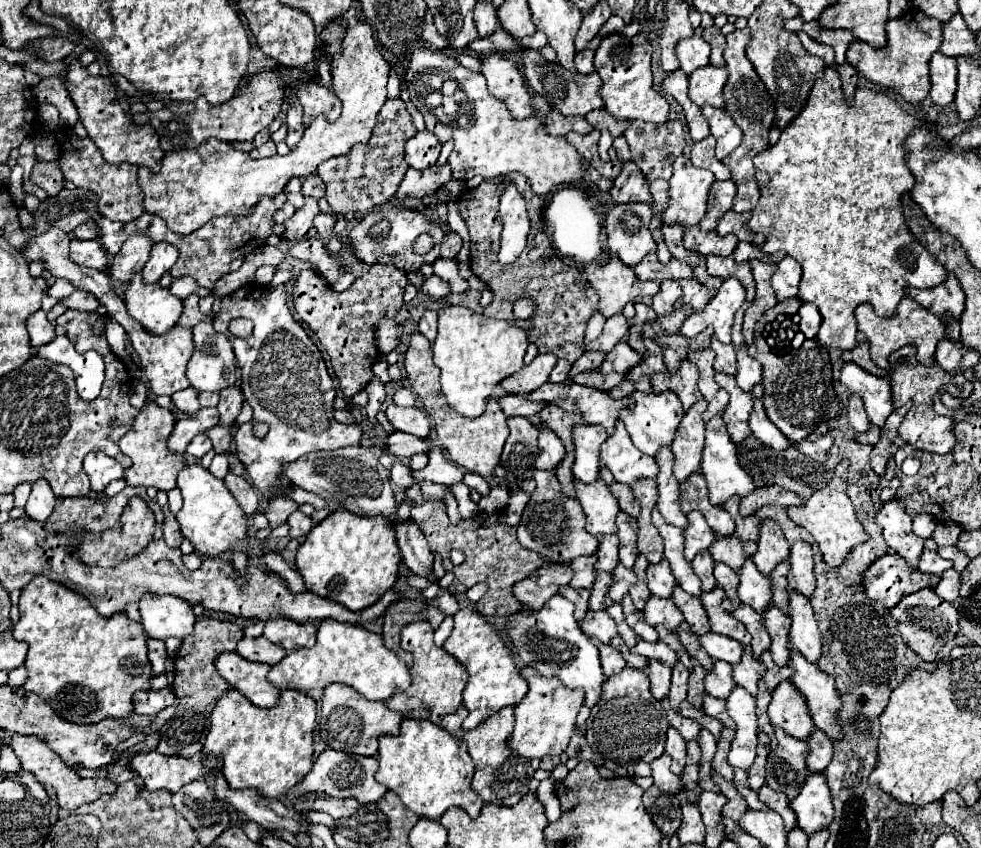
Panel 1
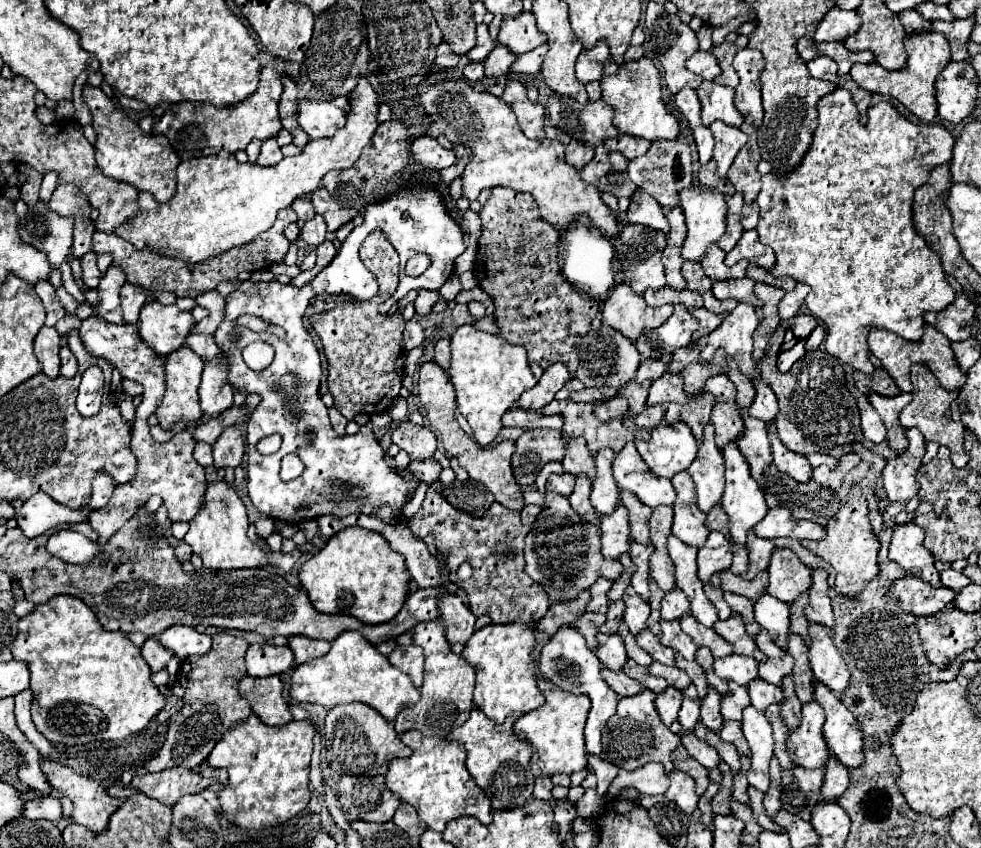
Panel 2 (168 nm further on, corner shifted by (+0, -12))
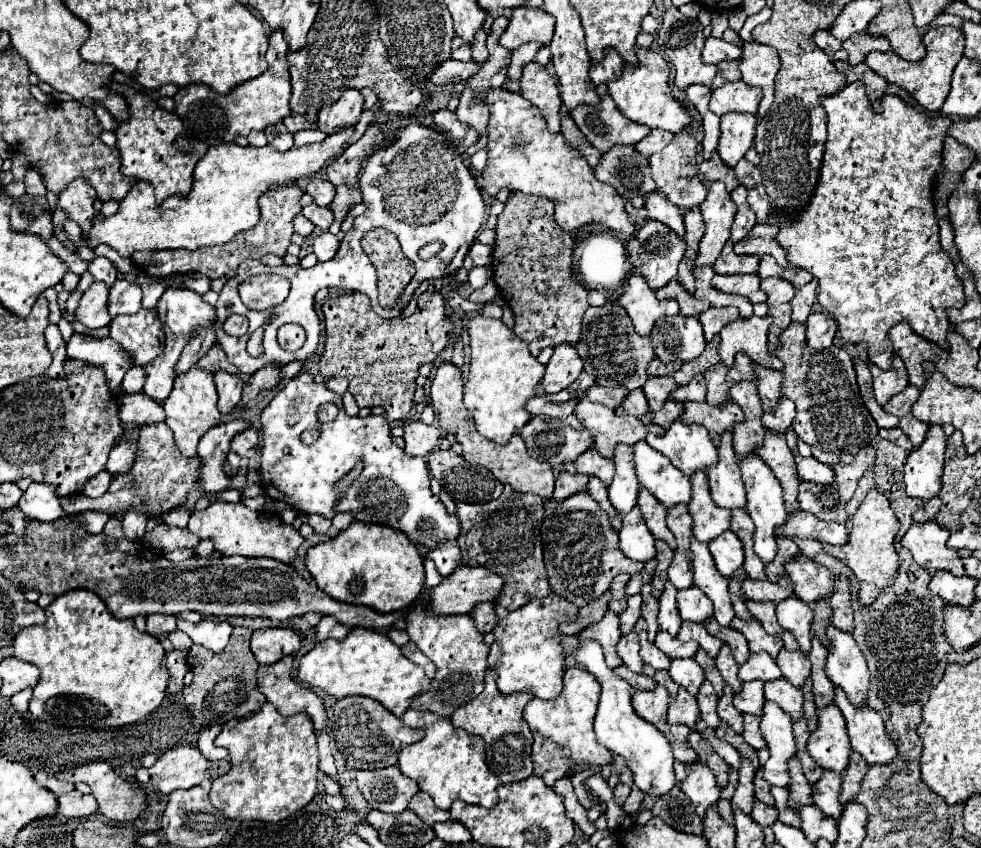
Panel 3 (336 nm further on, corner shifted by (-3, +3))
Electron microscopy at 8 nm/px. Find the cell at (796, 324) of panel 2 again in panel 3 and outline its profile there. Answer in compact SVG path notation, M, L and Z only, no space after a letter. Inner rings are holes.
M790 324L780 336L780 348L776 350L776 356L784 362L782 394L786 398L790 398L792 402L796 402L798 414L796 414L792 428L810 446L816 444L816 440L818 440L818 446L812 446L812 456L818 462L834 466L840 462L840 456L844 452L856 456L860 452L860 448L866 448L874 442L874 438L878 436L878 426L862 402L862 396L860 396L858 384L856 384L854 362L852 362L852 356L844 348L832 346L824 352L812 352L812 348L808 348L808 344L804 340L804 324Z

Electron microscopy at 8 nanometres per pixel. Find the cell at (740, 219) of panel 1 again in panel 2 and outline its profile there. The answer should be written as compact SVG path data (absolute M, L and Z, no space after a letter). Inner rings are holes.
M749 229L749 231L743 231L737 245L727 253L725 263L735 265L739 259L747 259L749 263L755 263L759 267L769 269L775 263L775 253L771 247L767 247L759 241L755 229Z

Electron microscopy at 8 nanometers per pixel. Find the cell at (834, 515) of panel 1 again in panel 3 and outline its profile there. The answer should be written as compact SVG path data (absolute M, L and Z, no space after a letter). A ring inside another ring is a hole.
M870 490L858 512L852 516L850 542L846 546L830 546L824 544L824 552L842 560L860 582L860 604L870 606L882 594L886 586L890 586L898 576L898 554L894 550L894 538L900 530L900 522L896 520L890 502L876 490Z

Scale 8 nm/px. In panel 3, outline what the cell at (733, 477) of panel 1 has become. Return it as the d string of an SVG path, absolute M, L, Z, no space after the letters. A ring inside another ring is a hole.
M756 454L748 456L744 462L740 462L740 470L742 470L746 494L748 494L748 514L756 524L754 548L756 548L756 554L760 556L760 560L764 564L770 564L778 552L776 528L780 528L788 520L788 512L784 506L784 490L782 490L780 482L776 480L776 476L772 474L772 470Z

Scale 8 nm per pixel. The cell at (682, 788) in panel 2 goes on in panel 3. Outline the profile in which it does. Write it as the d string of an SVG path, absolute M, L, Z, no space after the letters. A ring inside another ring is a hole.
M700 762L688 766L688 778L682 782L680 790L692 800L702 820L706 818L706 810L720 800L720 788L716 784L716 778Z

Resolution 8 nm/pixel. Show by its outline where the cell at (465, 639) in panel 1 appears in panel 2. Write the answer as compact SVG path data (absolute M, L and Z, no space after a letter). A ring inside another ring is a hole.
M509 623L509 625L485 625L477 629L469 641L461 657L475 669L477 685L473 693L473 703L493 721L503 723L509 713L529 713L545 703L545 697L537 689L537 667L531 657L531 649L535 645L533 627L525 623Z

